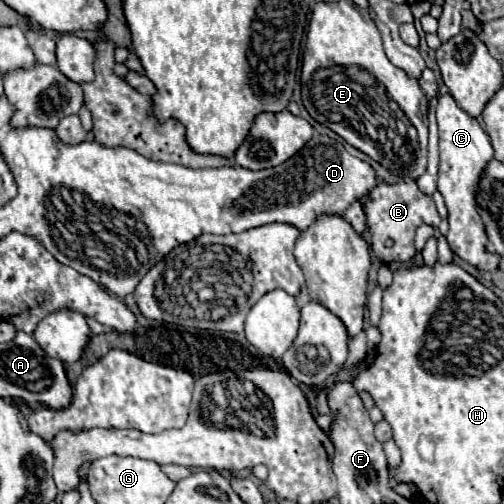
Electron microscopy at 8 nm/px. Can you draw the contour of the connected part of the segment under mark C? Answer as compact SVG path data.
M451 94L439 96L435 114L437 114L437 126L439 126L439 182L437 182L437 188L443 194L447 210L449 210L449 232L445 238L453 254L457 254L461 260L469 262L471 266L477 266L479 270L495 270L501 258L497 254L487 252L485 248L487 234L475 210L477 182L481 178L483 168L493 158L493 146L481 122L477 118L471 118L465 110L461 110Z

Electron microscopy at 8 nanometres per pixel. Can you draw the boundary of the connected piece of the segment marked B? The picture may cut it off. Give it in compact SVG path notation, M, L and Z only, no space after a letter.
M415 180L397 182L397 184L387 184L387 182L377 184L373 188L373 192L363 200L363 210L365 210L367 226L369 226L369 232L371 232L373 256L383 264L411 262L417 254L417 250L413 246L415 230L421 224L439 226L439 222L441 222L433 198L423 194L417 188Z

